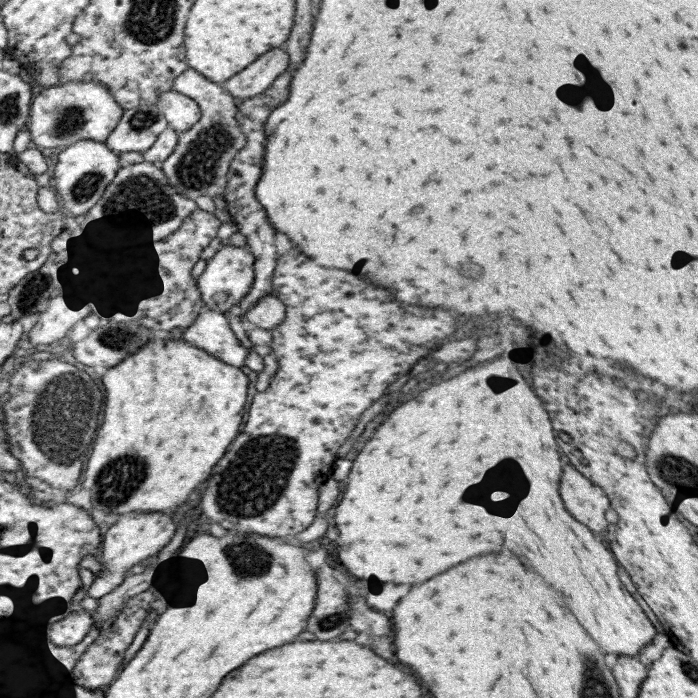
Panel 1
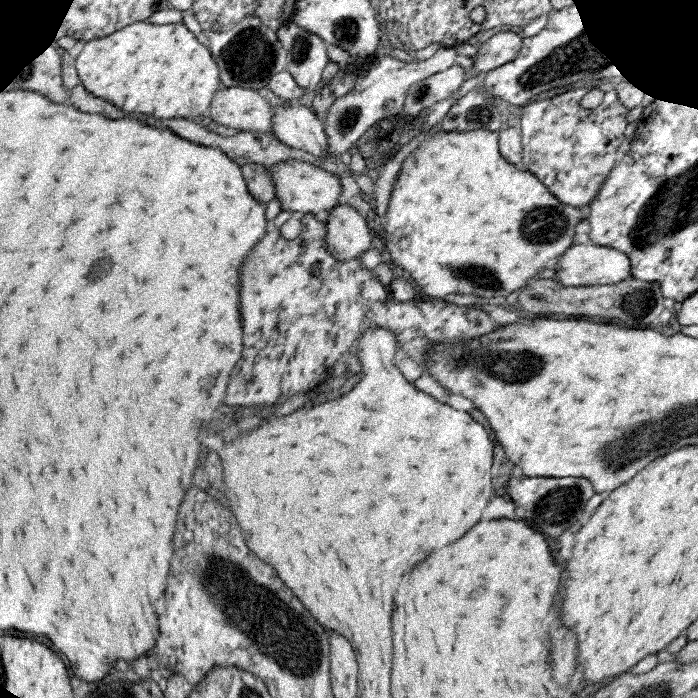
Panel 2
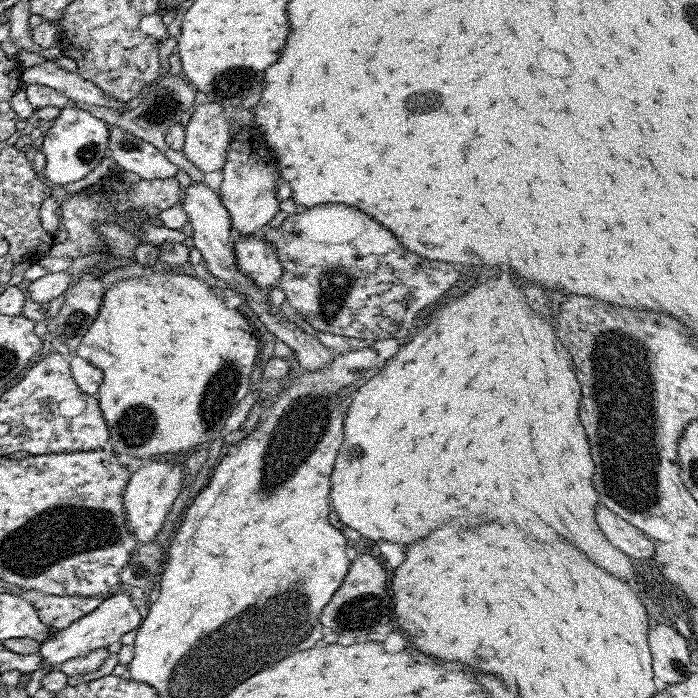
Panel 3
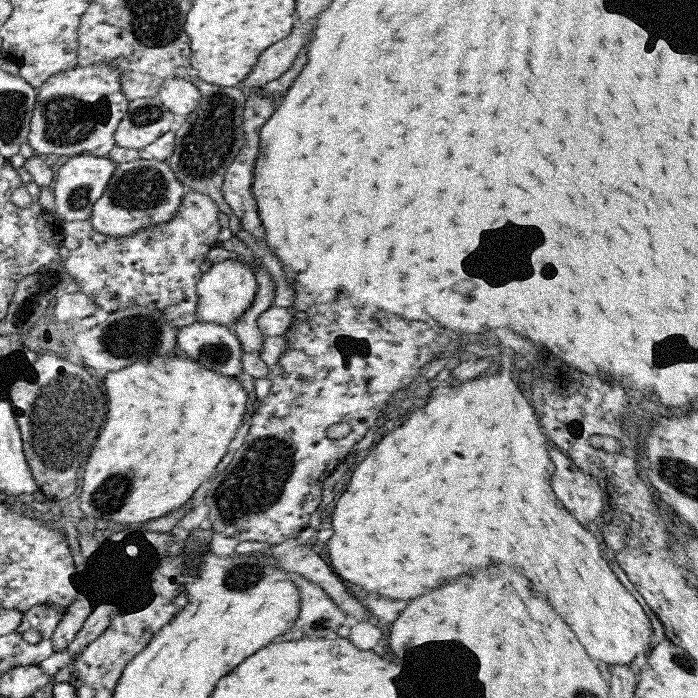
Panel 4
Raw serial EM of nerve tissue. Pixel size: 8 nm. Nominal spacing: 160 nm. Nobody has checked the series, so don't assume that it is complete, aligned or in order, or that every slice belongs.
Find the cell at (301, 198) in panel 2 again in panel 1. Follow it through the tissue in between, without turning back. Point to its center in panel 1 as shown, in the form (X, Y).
(228, 275)

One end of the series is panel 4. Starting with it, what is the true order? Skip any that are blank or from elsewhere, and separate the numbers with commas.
4, 1, 2, 3

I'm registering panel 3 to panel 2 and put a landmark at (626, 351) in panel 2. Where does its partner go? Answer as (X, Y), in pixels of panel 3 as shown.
(193, 579)

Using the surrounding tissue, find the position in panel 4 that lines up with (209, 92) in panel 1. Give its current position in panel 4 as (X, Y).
(209, 92)

